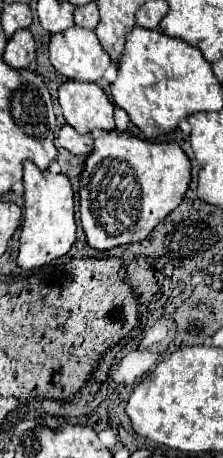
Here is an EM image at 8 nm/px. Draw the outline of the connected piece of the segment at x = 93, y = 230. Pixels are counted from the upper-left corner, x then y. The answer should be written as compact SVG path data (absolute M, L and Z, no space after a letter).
M95 132L95 146L85 162L79 188L79 212L89 248L105 252L123 244L133 244L151 234L155 226L171 214L183 200L191 182L191 162L187 154L175 142L151 142L141 140L129 132Z

